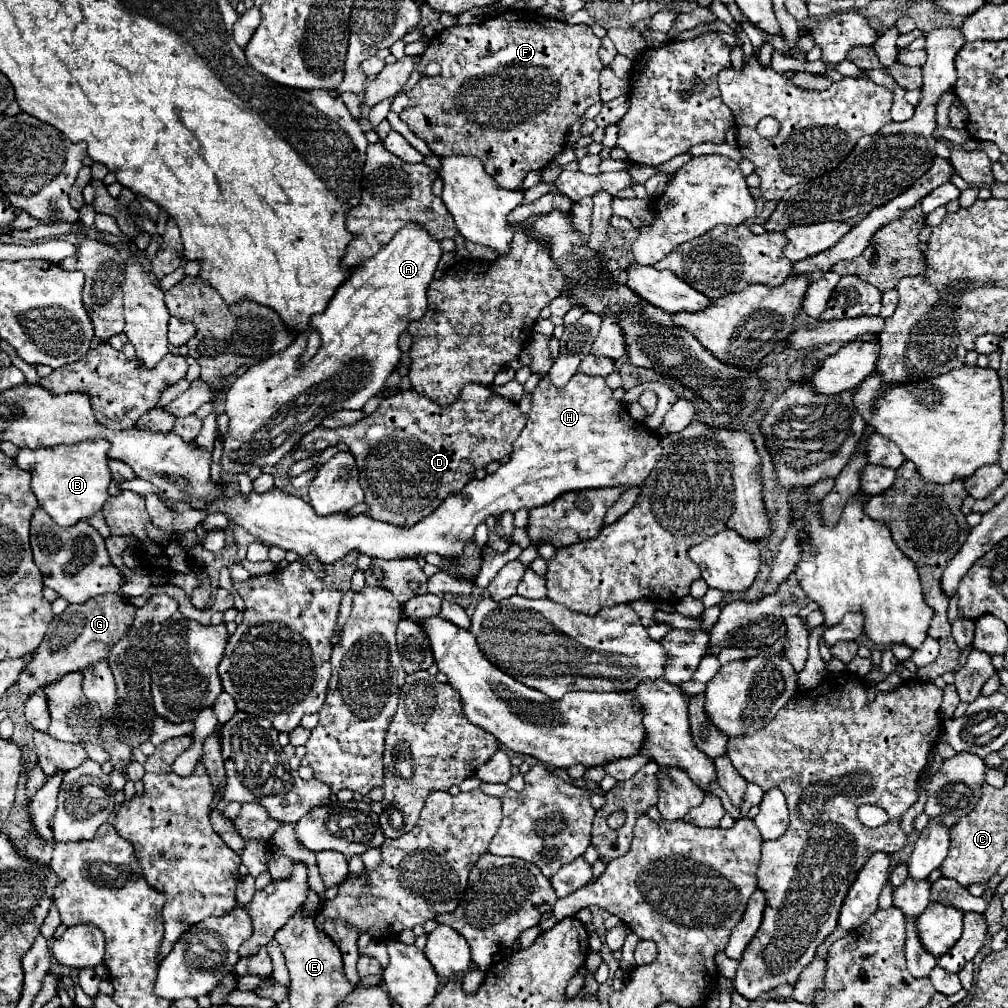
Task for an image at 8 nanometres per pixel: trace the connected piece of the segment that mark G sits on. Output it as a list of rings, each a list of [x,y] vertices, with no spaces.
[[[105,594],[95,596],[93,600],[87,600],[85,604],[69,604],[63,614],[55,616],[47,628],[47,634],[39,648],[33,652],[31,662],[25,666],[25,672],[21,672],[17,684],[23,694],[33,694],[39,686],[47,686],[51,682],[57,682],[61,676],[83,670],[85,666],[91,666],[95,662],[107,660],[109,648],[129,632],[135,616],[135,606],[119,598],[117,594]]]

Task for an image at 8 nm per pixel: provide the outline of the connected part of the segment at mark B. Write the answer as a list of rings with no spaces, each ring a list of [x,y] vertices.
[[[85,440],[77,444],[61,444],[53,448],[21,448],[15,462],[21,470],[31,474],[31,490],[35,492],[39,506],[51,516],[51,520],[61,526],[69,528],[79,520],[91,518],[97,514],[109,496],[111,484],[111,470],[109,470],[109,442],[107,440]]]

